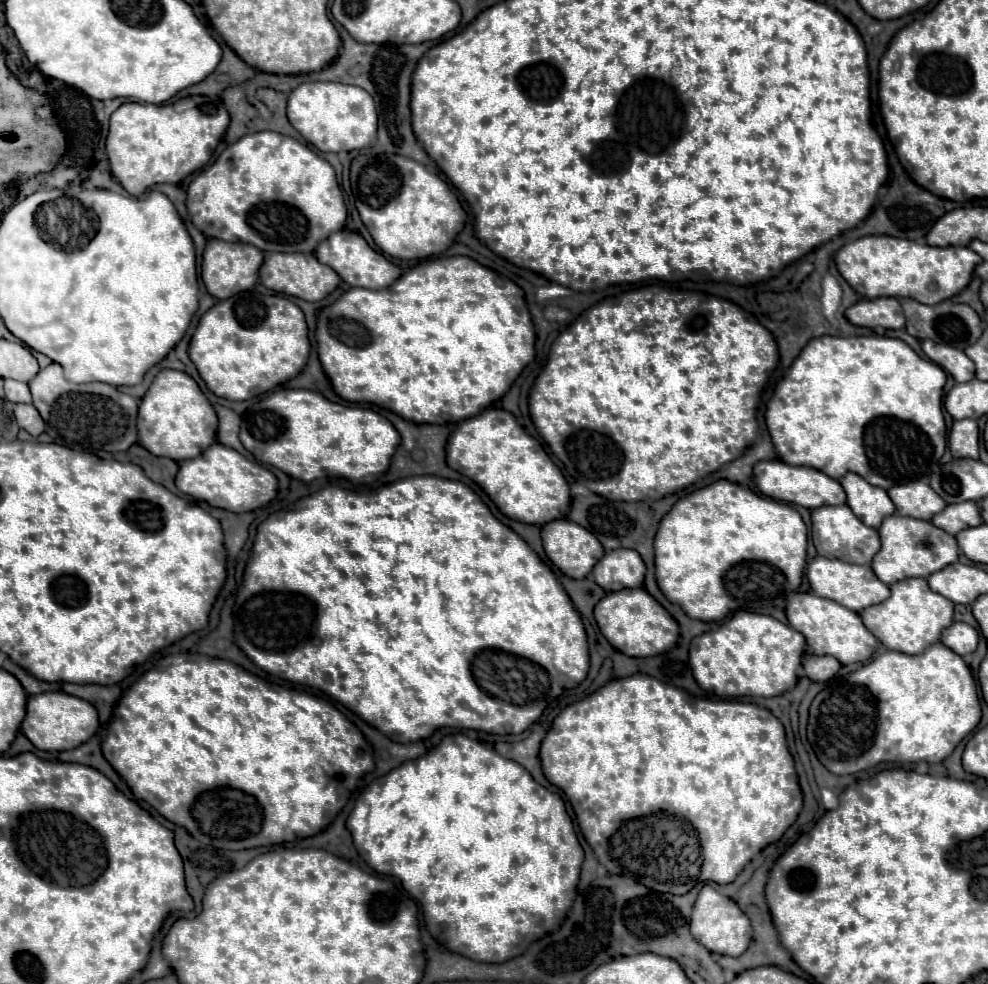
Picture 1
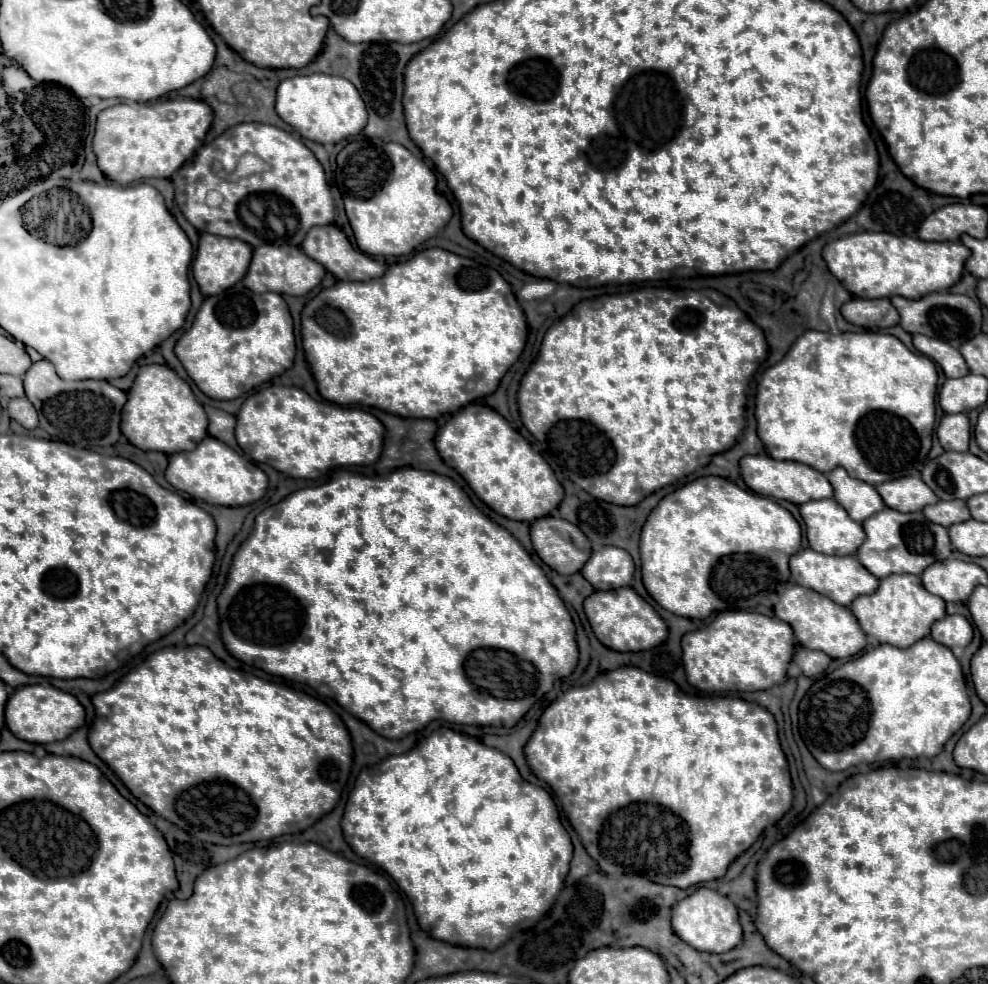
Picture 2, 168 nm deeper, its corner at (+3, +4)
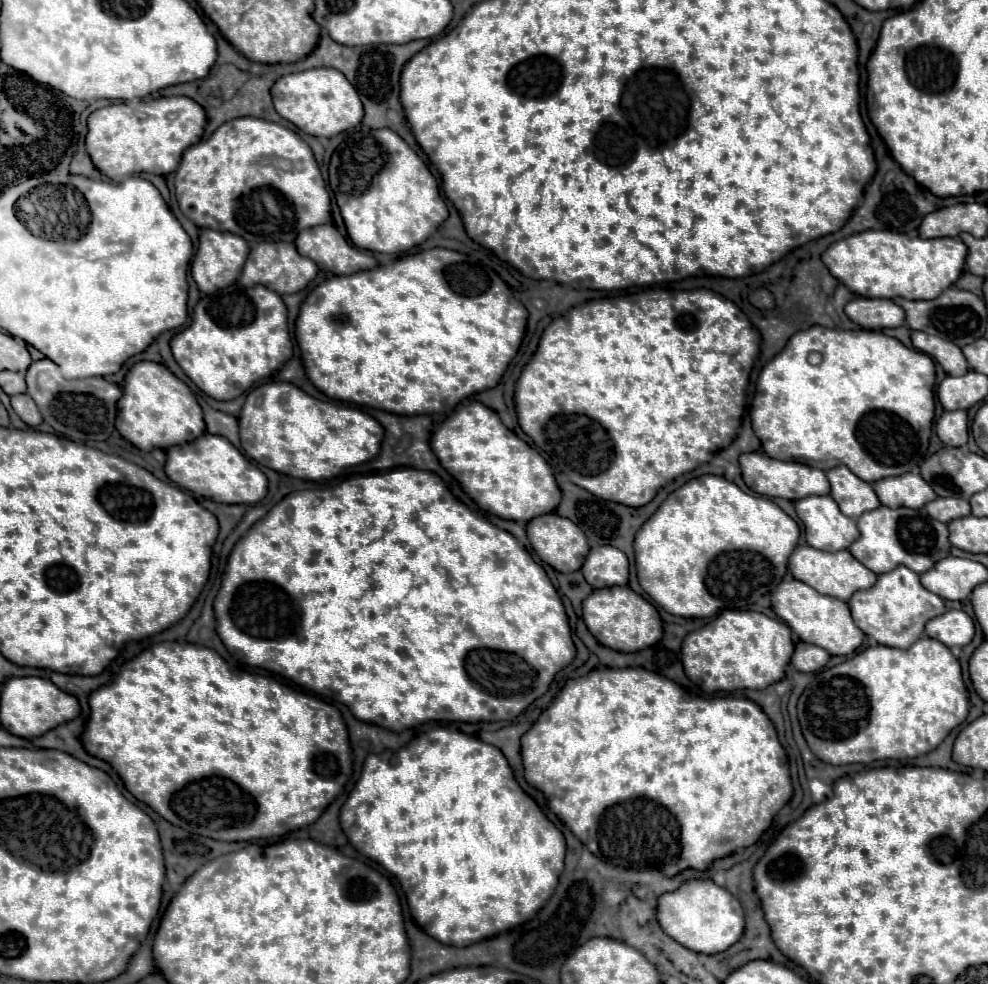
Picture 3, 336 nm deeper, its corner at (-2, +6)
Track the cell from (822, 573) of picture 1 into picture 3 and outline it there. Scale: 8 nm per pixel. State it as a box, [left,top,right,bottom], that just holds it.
[788,546,878,602]

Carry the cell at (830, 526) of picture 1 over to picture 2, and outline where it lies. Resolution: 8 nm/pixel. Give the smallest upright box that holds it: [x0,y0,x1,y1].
[799,498,863,556]

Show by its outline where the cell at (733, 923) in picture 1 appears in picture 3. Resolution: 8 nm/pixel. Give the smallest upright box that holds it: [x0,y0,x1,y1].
[658,880,744,954]

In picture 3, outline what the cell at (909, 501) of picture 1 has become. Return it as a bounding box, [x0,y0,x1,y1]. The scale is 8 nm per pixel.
[872,474,936,508]

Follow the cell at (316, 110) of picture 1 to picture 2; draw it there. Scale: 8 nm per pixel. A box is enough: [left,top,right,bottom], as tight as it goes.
[275,74,367,142]

